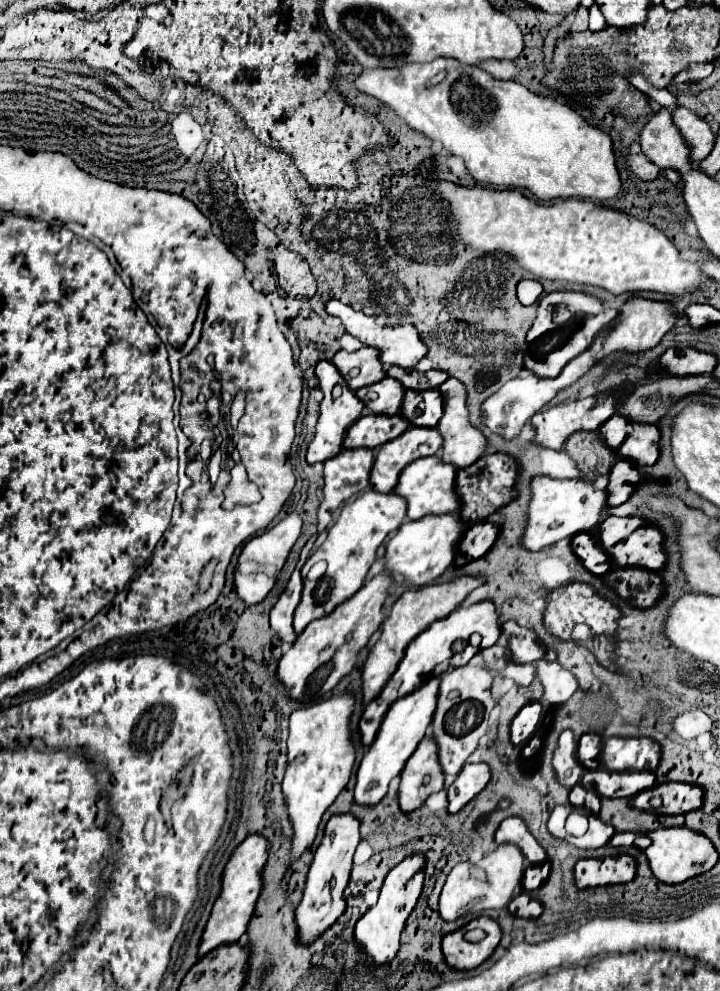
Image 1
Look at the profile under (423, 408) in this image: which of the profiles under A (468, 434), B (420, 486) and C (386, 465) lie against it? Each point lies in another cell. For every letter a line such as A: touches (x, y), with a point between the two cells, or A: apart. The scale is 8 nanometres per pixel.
A: touches (442, 406)
B: apart
C: touches (422, 427)

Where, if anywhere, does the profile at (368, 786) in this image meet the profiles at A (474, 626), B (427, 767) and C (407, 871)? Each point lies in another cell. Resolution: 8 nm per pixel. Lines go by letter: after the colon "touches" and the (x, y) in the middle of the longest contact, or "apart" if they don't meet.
A: touches (395, 701)
B: touches (412, 754)
C: apart

